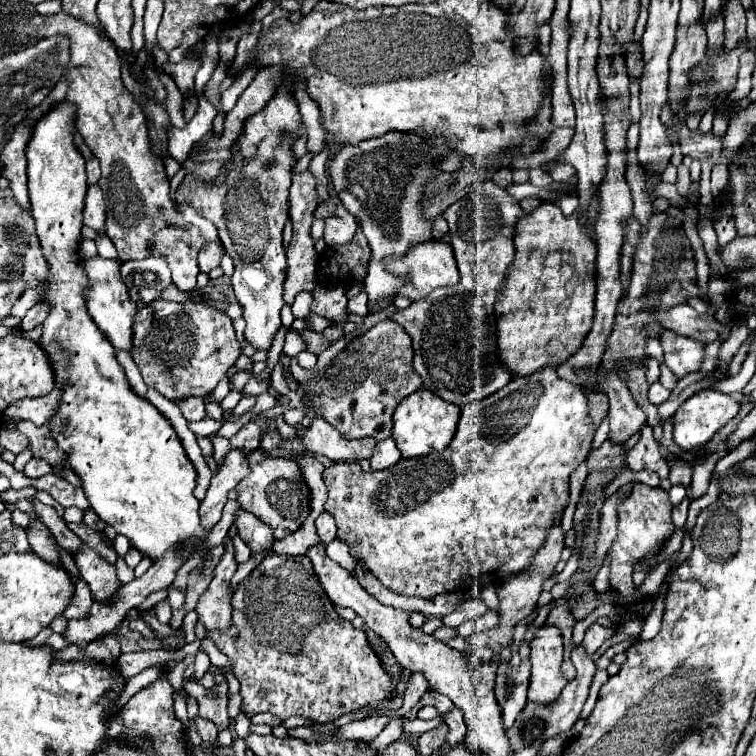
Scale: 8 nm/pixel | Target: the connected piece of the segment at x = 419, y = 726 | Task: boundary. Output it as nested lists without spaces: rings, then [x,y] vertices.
[[[439,717],[431,719],[431,721],[421,721],[421,719],[413,719],[413,721],[407,721],[403,723],[403,731],[405,733],[423,733],[423,731],[429,731],[433,727],[437,727],[441,723]]]

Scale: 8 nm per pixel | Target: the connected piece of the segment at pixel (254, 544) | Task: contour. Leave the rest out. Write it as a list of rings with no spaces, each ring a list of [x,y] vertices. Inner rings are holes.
[[[237,509],[235,511],[235,521],[233,521],[233,527],[237,529],[239,537],[249,545],[249,549],[253,553],[259,553],[259,551],[265,551],[271,547],[273,543],[273,535],[271,535],[271,527],[267,527],[259,517],[243,511],[243,509]]]

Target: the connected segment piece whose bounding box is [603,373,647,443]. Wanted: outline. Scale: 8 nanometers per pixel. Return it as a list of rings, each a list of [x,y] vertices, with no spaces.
[[[611,373],[611,377],[605,377],[603,383],[605,383],[603,391],[607,393],[609,405],[611,405],[611,409],[609,409],[609,439],[615,439],[615,443],[623,443],[631,435],[641,431],[641,427],[647,423],[647,415],[633,401],[625,383],[619,381],[613,373]]]

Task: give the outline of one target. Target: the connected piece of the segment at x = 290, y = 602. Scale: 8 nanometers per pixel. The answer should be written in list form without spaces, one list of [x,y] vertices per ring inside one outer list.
[[[267,555],[237,587],[231,597],[231,609],[231,631],[215,631],[215,635],[207,637],[229,657],[233,675],[241,683],[243,711],[247,717],[267,711],[281,719],[299,715],[313,723],[333,723],[353,709],[391,699],[391,675],[383,669],[381,659],[371,649],[365,631],[355,629],[337,615],[333,603],[323,595],[307,557]]]

